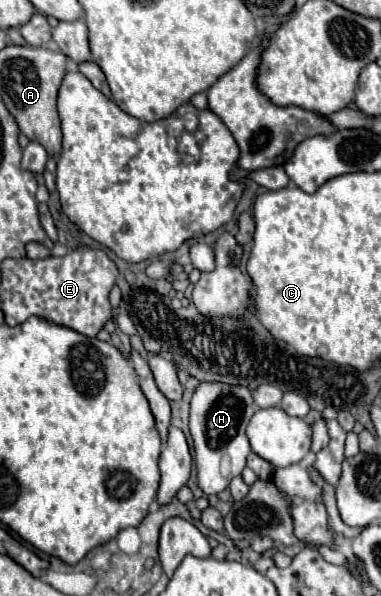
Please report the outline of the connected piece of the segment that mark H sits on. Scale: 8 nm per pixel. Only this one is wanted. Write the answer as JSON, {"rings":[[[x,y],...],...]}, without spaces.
{"rings":[[[202,381],[194,389],[190,401],[190,435],[194,441],[194,461],[198,469],[198,485],[206,495],[224,491],[234,477],[246,467],[250,443],[246,439],[246,425],[256,413],[252,393],[244,385],[228,385],[220,381]]]}

